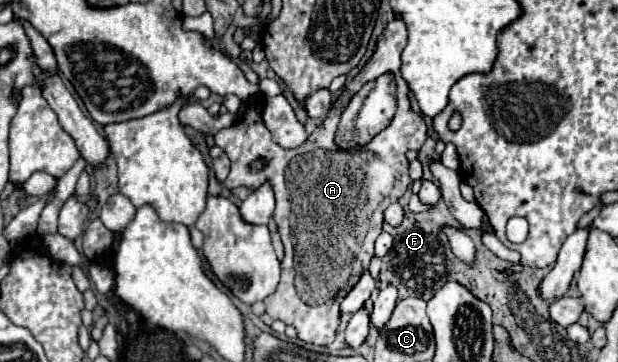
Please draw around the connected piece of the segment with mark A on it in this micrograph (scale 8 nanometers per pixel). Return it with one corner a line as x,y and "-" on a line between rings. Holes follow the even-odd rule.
397,17
395,21
391,21
385,27
383,35
377,41
377,49
375,49
373,57
359,71
359,75
355,75
355,79
349,85
345,85
341,97
333,103
333,109
327,113
325,121
297,149
283,149
271,139
269,129
261,121
263,97
257,97
255,101
249,101
249,107
247,107
243,119
239,119
229,129
217,131
217,135
215,135
215,145
221,147
227,153
227,157
231,159
231,173
223,181
223,185
227,189
235,189
235,187
245,185
253,191
265,181
269,181
275,189
277,207
275,207
273,217
277,221
279,235
281,235
283,245
285,245
285,257
281,261
281,281
277,285
277,291
273,295
269,295
263,303
265,303
267,315
271,315
273,319
281,319
287,325
293,325
297,329
297,337
305,343
313,343
313,345
331,345
333,343
335,331
337,331
337,325
339,325
339,305
341,305
343,297
355,287
359,277
367,271
369,261
373,259
373,245
375,245
377,235
381,233
383,211
387,209
389,203
397,201
407,191
407,187
411,185
411,179
409,179
409,173
407,173
409,161
407,161
405,153
409,149
419,151
423,147
425,139
427,139
427,125
421,119
421,115
415,115
411,111
409,97
407,97
409,87
403,81
401,71
399,71
399,67
401,67
399,57
401,57
401,51
403,51
405,43
407,43
405,23
-
385,71
393,71
393,79
397,83
397,115
391,119
391,123
381,133
377,133
371,139
371,143
341,153
333,139
335,139
335,131
337,131
339,117
341,117
343,109
347,107
349,99
365,83
385,75
-
255,157
269,159
267,167
261,169
259,173
251,173
251,161

